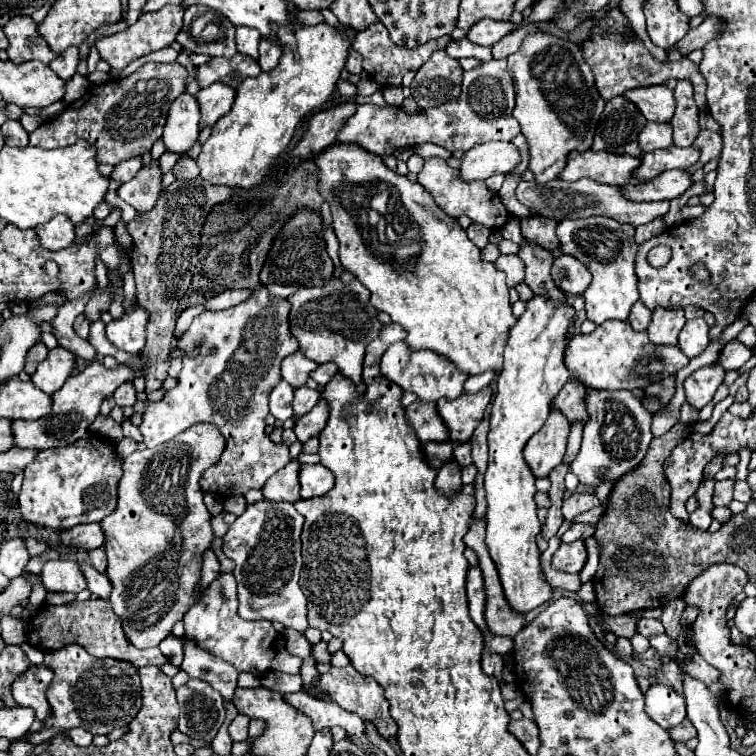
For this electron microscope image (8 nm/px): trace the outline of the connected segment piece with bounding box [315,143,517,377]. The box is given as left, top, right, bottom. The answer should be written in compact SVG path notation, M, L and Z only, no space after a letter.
M335 143L333 147L327 147L323 153L315 155L315 163L319 167L319 191L325 195L325 201L331 205L331 213L333 213L333 229L335 235L339 239L339 259L343 263L345 269L349 269L369 291L371 291L371 303L375 303L375 307L379 311L389 313L393 323L399 323L405 331L405 343L409 345L409 349L431 349L439 355L443 355L447 361L451 361L461 373L473 377L473 375L481 375L485 371L495 371L499 373L501 363L503 363L503 347L507 341L507 331L509 327L517 321L515 315L511 313L511 303L509 303L509 289L505 285L505 275L503 271L499 271L493 263L487 263L483 259L479 259L479 249L475 247L475 243L465 235L465 229L457 223L457 219L447 217L437 203L433 201L433 197L419 185L419 183L411 183L407 177L393 173L391 169L385 167L385 163L381 161L381 157L367 153L365 149L361 149L359 145L347 145L347 143Z

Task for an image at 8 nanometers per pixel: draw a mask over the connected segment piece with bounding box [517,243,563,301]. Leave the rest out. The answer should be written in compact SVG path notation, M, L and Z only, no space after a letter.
M523 243L517 255L525 263L525 283L533 289L533 293L549 293L555 301L561 301L563 293L551 279L553 253L535 243Z

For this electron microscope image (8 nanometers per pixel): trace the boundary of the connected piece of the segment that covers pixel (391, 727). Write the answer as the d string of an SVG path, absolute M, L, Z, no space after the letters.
M347 665L347 667L331 667L329 673L319 675L317 685L319 685L321 691L327 691L333 697L333 701L337 705L341 705L343 709L357 713L361 719L373 721L383 737L397 735L397 723L395 723L395 719L389 713L389 701L383 695L383 687L375 679L365 677L359 671L355 671L353 665Z

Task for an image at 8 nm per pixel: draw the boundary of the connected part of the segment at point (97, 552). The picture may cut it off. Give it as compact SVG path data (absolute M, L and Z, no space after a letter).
M97 547L97 549L89 551L89 559L91 559L91 565L93 565L99 573L105 573L105 569L107 569L107 557L105 557L103 547Z

